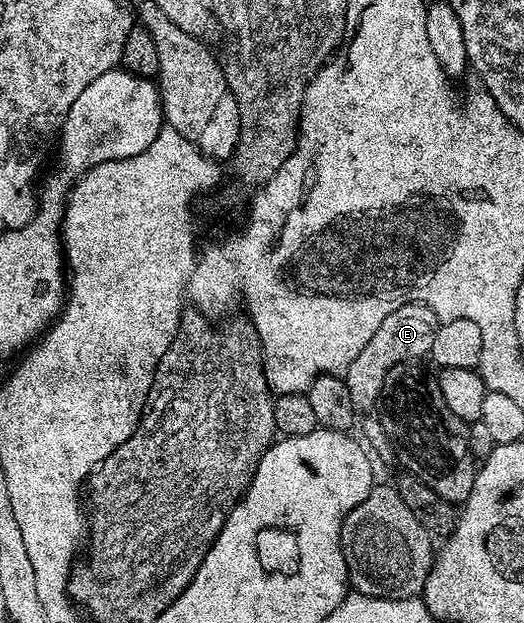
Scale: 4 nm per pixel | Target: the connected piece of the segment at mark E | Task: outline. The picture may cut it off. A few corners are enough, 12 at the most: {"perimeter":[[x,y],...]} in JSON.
{"perimeter":[[406,303],[345,372],[356,409],[378,404],[393,365],[426,360],[439,318]]}

